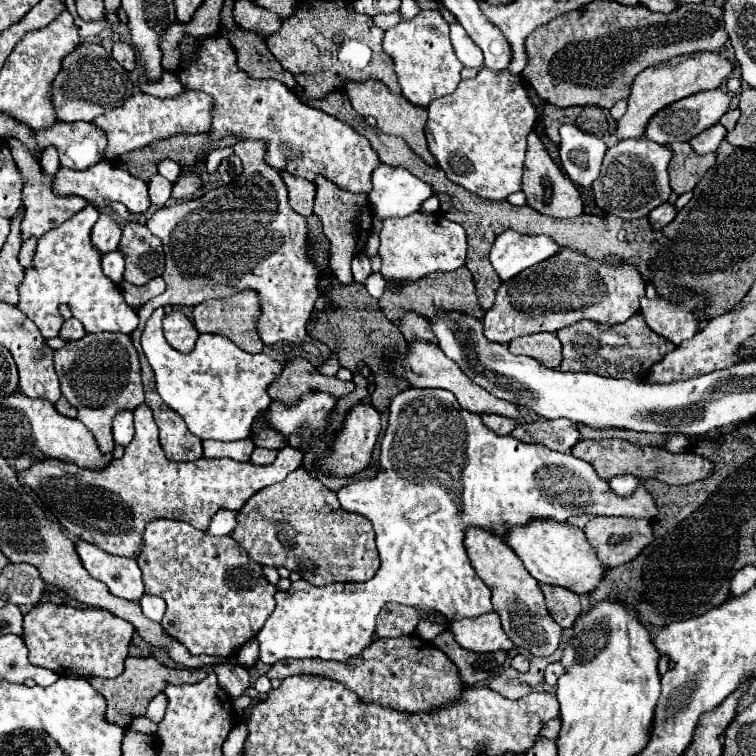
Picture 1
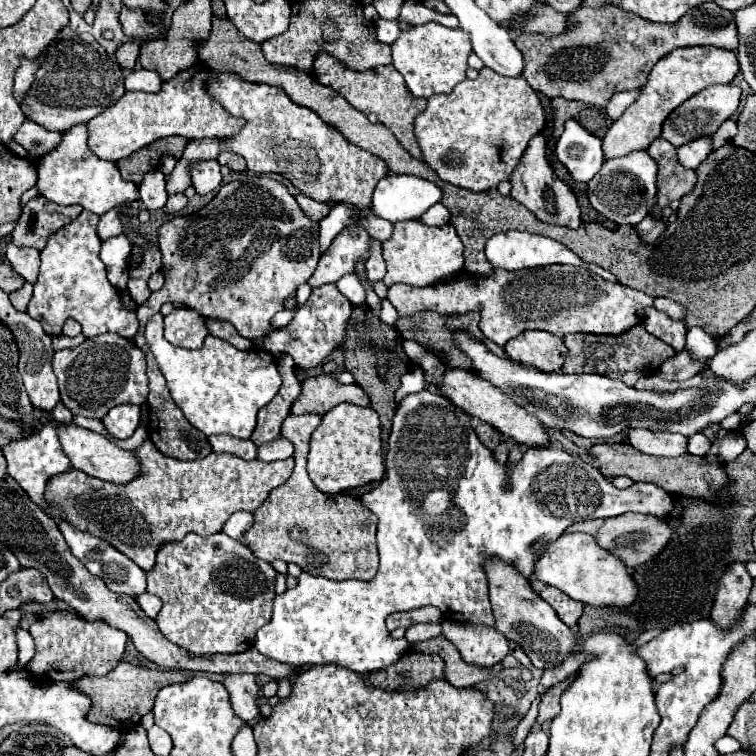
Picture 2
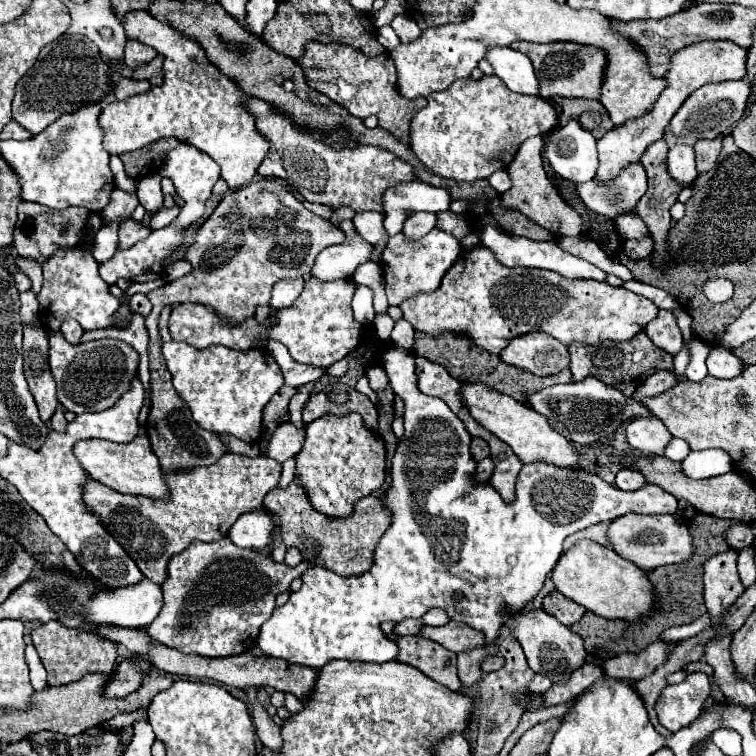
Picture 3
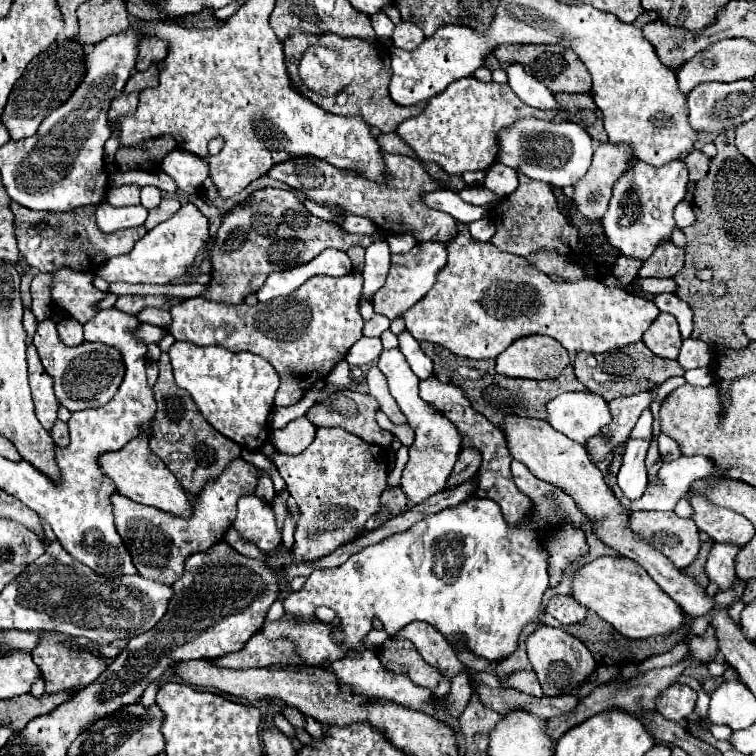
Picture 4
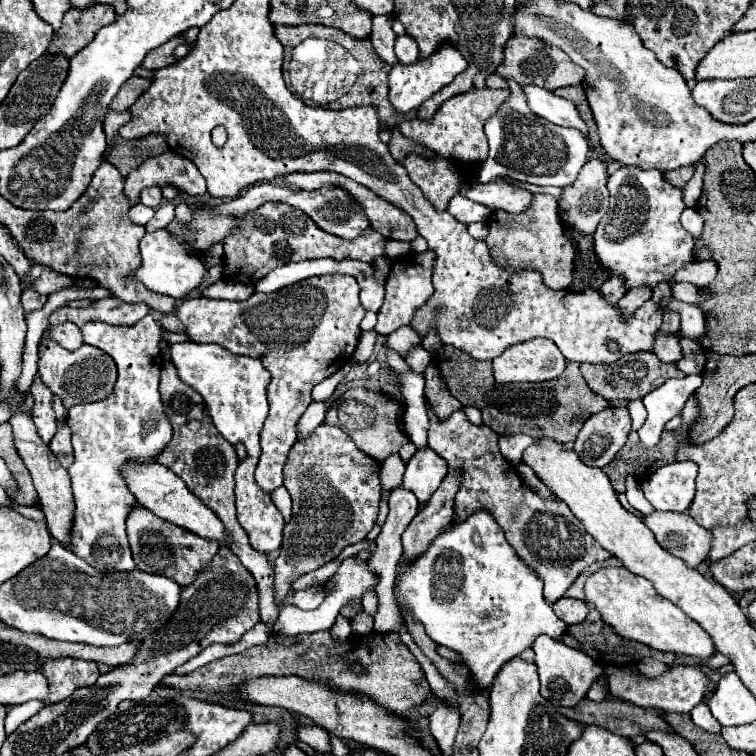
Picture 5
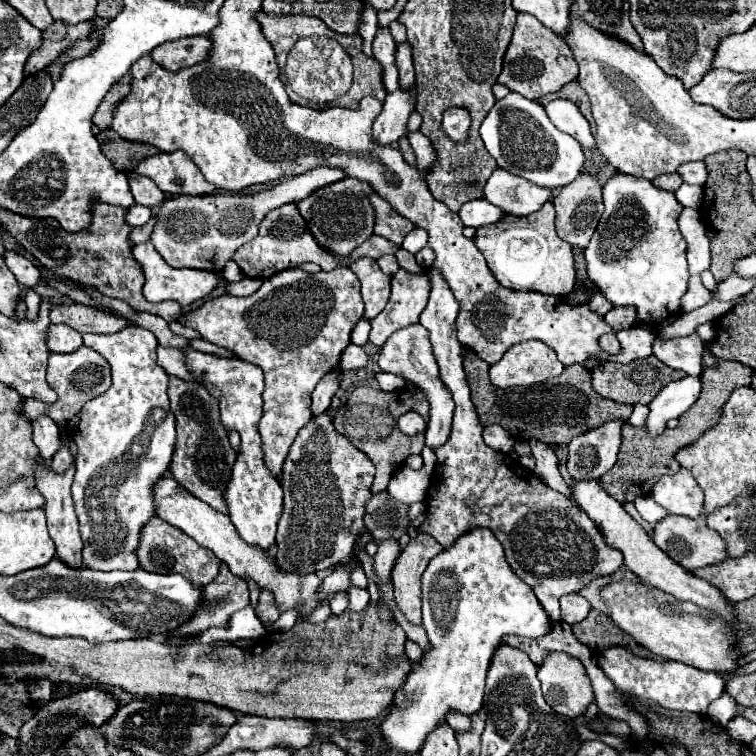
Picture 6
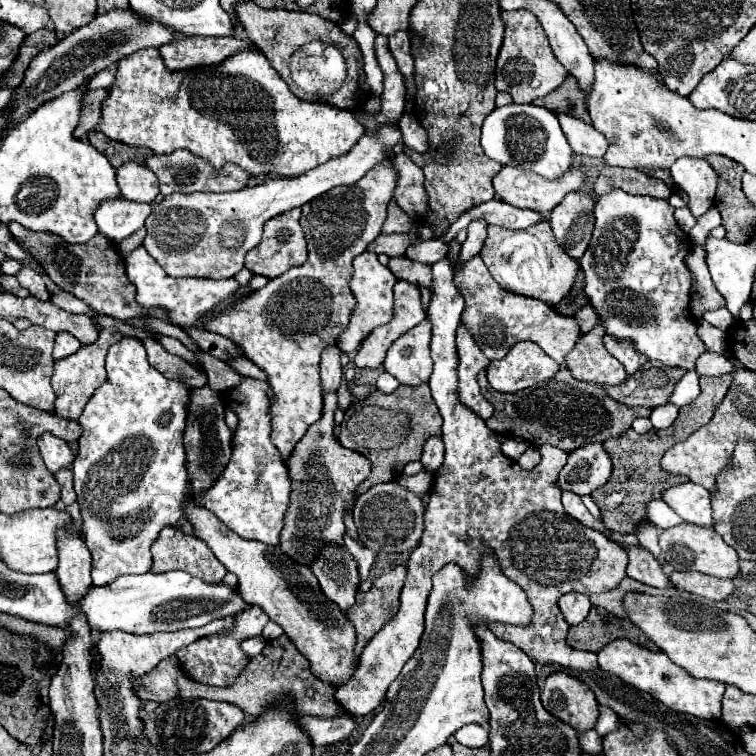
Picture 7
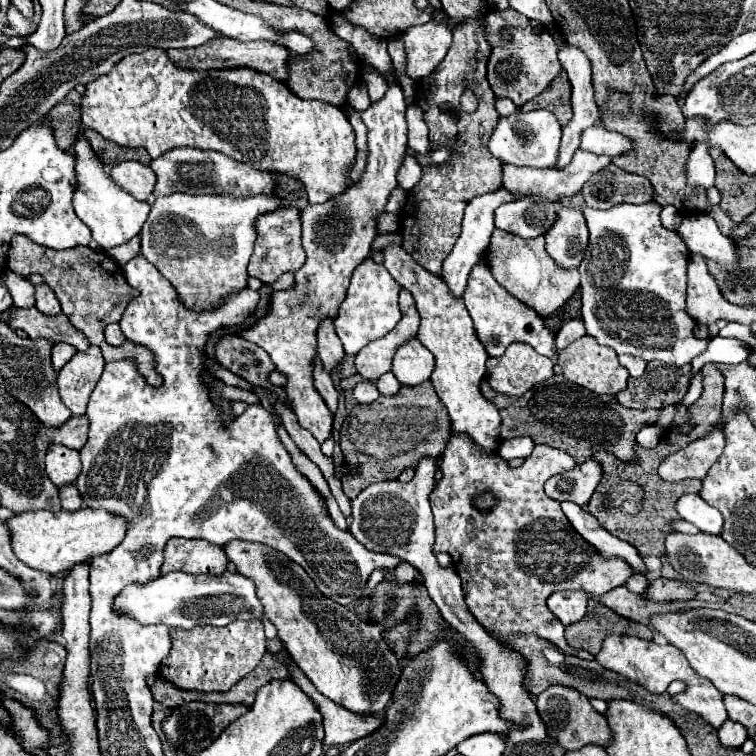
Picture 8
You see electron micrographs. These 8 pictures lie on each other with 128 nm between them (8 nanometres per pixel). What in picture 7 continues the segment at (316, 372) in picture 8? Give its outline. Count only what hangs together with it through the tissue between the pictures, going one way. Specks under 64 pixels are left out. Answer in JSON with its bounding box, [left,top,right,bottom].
[280,392,372,564]

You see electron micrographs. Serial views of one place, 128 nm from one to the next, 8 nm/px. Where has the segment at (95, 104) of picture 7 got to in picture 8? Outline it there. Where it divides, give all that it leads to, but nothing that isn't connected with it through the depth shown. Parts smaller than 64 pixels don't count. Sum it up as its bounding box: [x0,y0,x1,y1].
[42,100,80,152]

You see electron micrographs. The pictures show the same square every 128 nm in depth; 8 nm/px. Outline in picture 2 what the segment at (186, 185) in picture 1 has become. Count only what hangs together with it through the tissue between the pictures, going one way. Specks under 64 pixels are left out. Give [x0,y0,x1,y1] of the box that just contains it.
[162,194,186,214]

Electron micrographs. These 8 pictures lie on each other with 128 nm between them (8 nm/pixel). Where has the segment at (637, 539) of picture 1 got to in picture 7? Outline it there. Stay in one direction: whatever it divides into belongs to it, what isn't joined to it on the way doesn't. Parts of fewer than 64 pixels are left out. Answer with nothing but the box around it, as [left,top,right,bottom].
[660,524,740,578]

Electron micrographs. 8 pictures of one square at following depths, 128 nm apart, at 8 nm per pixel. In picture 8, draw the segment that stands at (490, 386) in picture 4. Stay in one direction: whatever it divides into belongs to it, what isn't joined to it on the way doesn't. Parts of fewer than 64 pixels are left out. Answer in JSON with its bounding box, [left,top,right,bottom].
[482,374,660,464]

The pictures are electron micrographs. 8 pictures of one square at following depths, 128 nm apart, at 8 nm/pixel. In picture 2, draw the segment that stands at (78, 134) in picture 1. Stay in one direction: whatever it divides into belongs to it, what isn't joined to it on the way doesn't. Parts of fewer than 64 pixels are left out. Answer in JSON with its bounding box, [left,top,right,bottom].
[14,120,60,160]

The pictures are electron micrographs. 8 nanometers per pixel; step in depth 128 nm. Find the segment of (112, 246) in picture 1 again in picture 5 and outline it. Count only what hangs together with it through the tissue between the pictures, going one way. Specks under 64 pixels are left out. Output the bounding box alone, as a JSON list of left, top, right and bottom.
[124,150,206,204]

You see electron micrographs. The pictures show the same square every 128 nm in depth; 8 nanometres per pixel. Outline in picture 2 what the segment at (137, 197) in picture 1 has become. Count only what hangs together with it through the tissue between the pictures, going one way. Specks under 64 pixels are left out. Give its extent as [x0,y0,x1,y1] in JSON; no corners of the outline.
[34,124,138,214]

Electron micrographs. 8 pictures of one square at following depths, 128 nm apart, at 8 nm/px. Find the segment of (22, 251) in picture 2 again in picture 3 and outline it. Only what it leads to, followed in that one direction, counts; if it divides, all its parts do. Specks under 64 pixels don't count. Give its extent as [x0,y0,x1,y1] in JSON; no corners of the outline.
[16,256,42,294]

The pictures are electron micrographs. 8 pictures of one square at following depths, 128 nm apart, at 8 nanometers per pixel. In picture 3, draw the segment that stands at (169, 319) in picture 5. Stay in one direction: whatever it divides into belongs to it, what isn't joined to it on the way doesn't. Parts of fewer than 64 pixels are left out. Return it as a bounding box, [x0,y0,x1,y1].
[128,294,152,318]

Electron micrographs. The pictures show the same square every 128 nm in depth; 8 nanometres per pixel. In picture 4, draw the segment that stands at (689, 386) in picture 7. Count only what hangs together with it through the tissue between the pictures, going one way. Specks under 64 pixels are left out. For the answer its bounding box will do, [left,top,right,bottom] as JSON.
[618,368,712,500]

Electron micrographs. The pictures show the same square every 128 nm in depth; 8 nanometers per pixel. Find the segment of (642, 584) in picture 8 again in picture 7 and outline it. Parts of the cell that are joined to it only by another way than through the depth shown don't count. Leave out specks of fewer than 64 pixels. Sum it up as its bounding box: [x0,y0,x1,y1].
[626,546,668,588]

